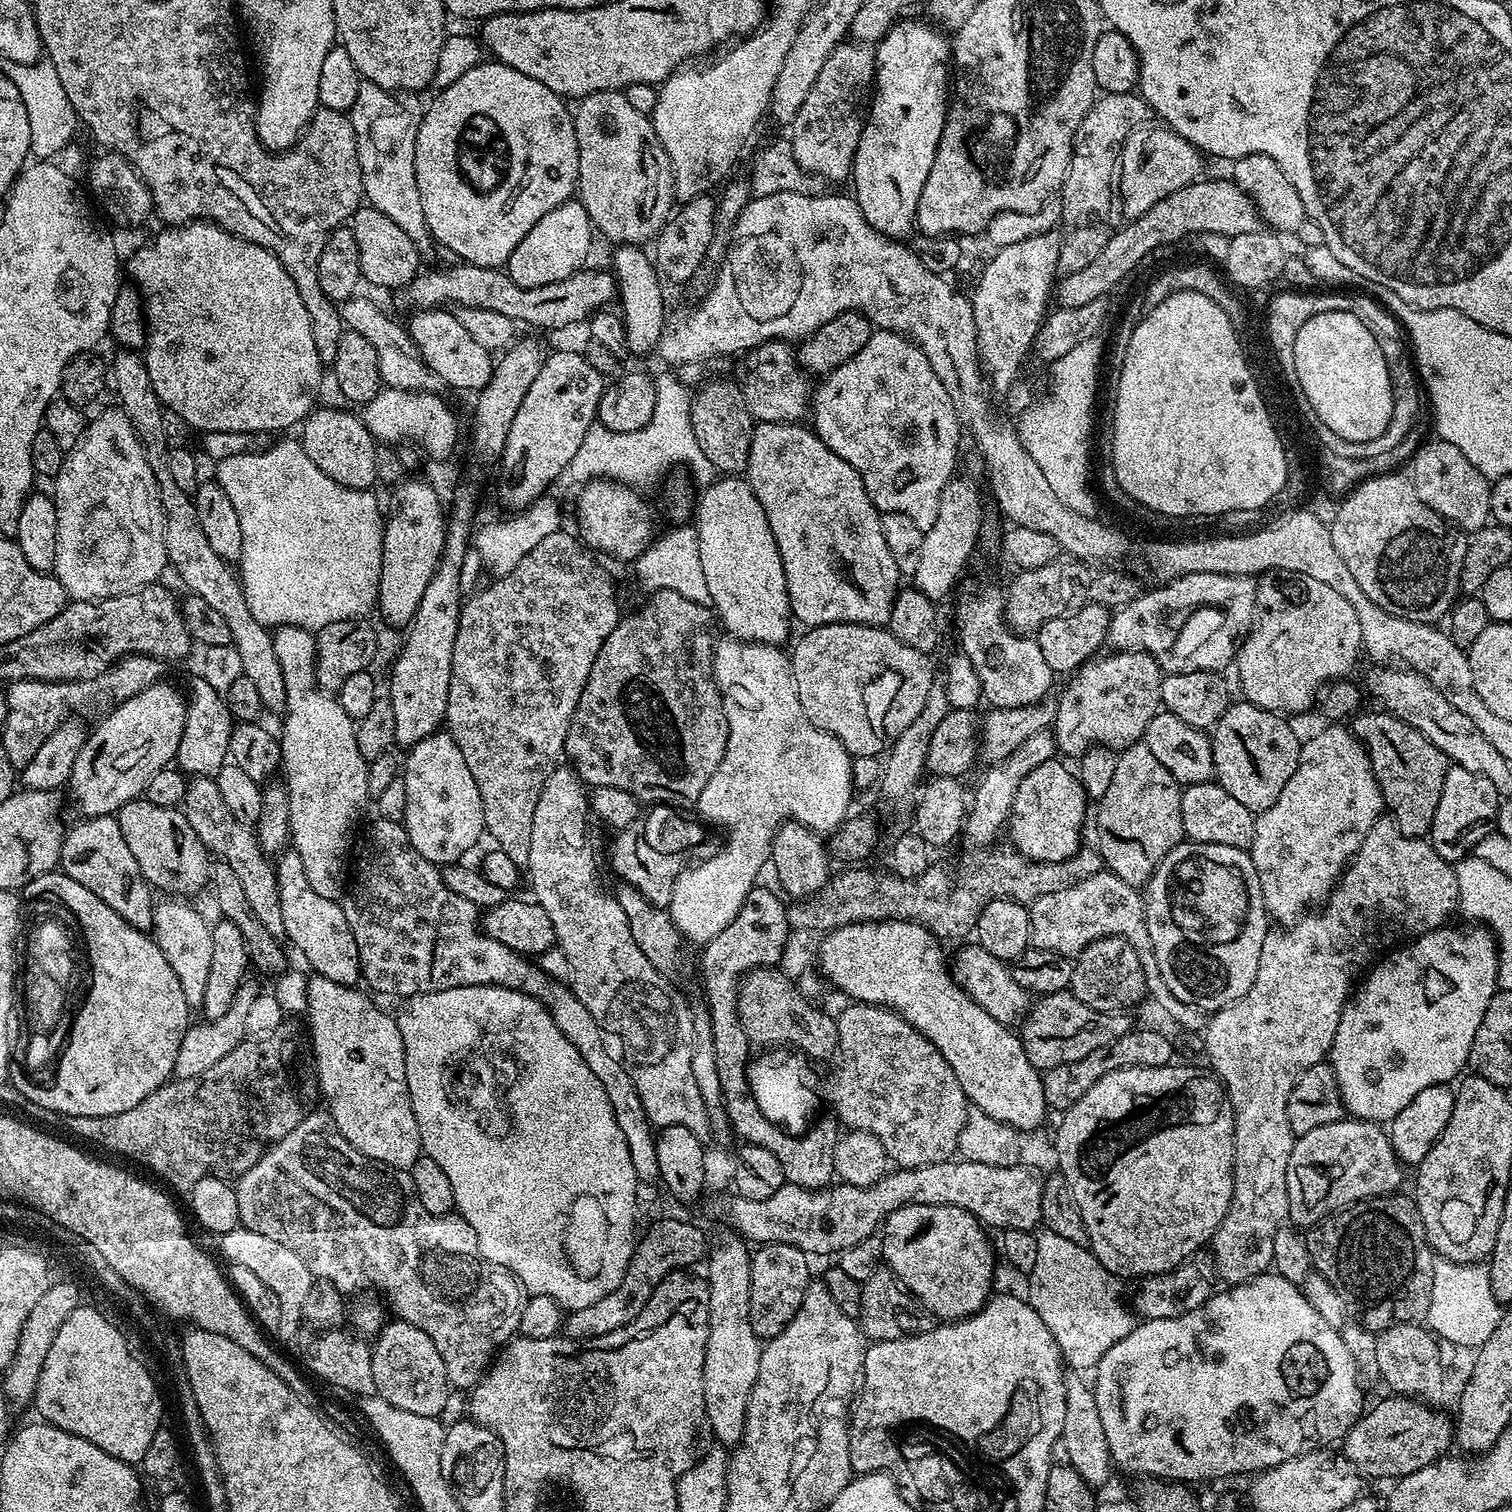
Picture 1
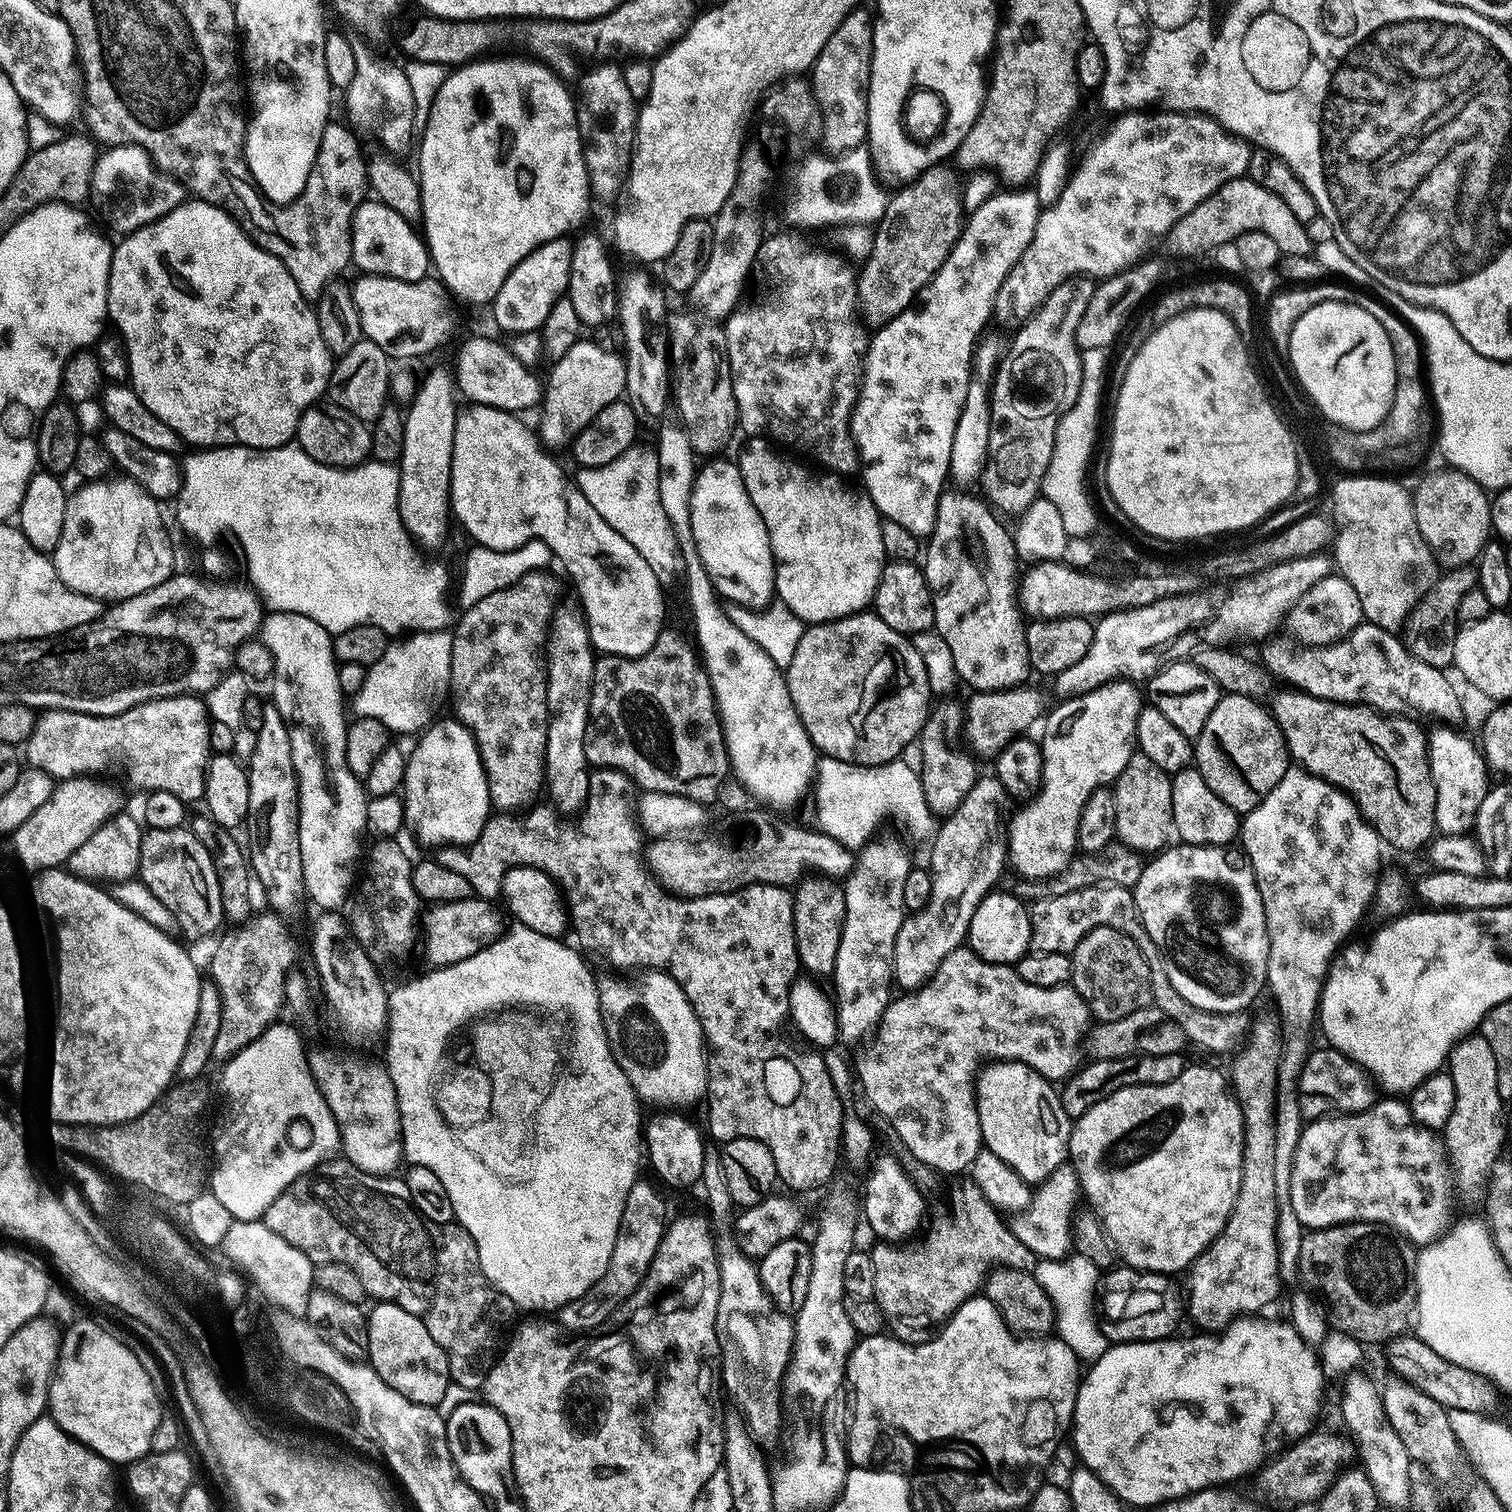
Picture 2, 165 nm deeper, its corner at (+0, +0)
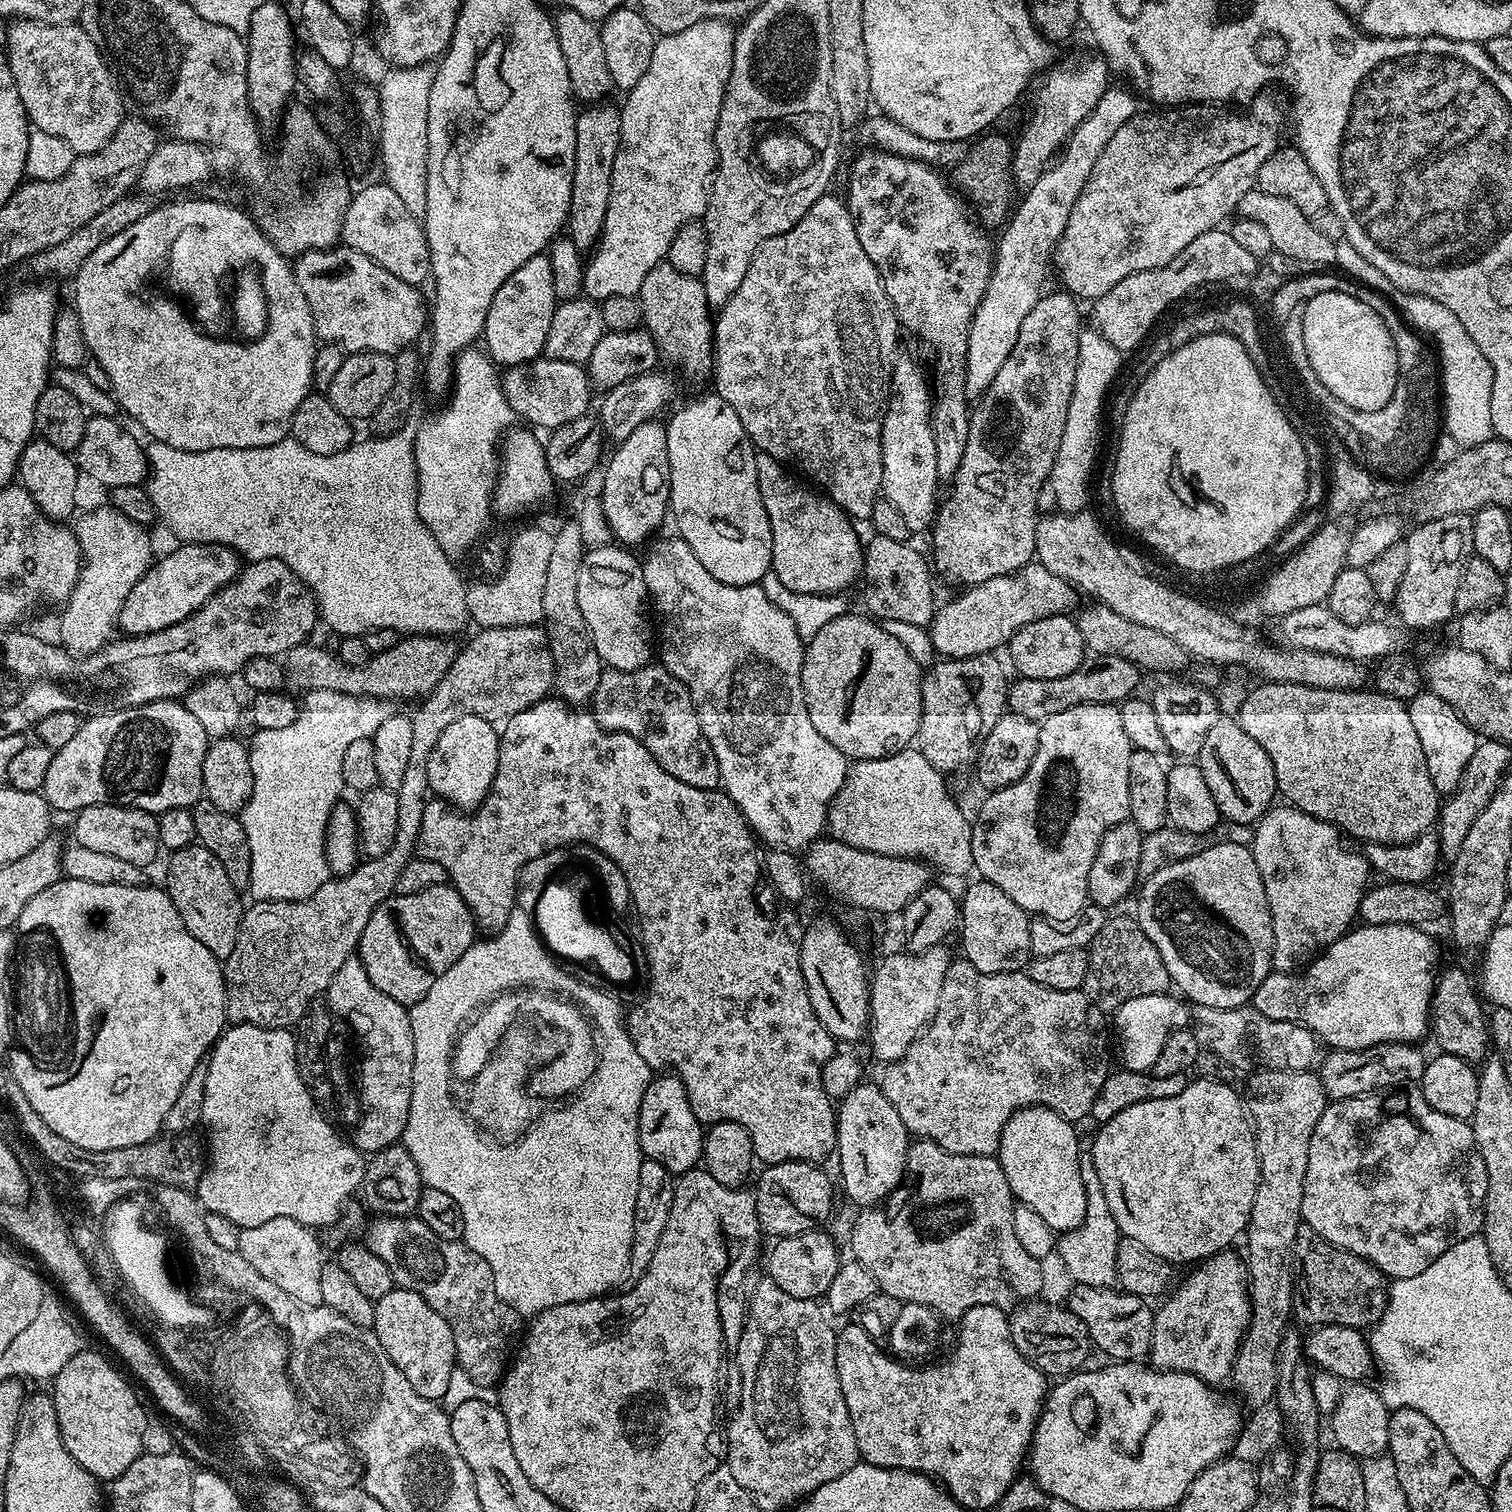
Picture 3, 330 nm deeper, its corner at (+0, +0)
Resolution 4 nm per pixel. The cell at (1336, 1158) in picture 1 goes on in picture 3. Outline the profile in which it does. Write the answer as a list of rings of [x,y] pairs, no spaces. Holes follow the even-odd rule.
[[[1374,1094],[1374,1120],[1368,1120],[1368,1142],[1364,1144],[1364,1128],[1362,1124],[1362,1096],[1351,1096],[1345,1100],[1333,1100],[1325,1107],[1322,1118],[1318,1118],[1318,1126],[1314,1126],[1314,1134],[1310,1138],[1310,1154],[1306,1162],[1306,1182],[1302,1194],[1302,1220],[1309,1228],[1335,1248],[1353,1252],[1355,1256],[1363,1256],[1374,1264],[1385,1277],[1393,1281],[1414,1278],[1414,1274],[1422,1274],[1426,1266],[1430,1266],[1439,1256],[1446,1254],[1450,1246],[1462,1242],[1466,1238],[1477,1235],[1484,1226],[1484,1199],[1488,1193],[1486,1182],[1486,1166],[1482,1162],[1480,1152],[1476,1148],[1476,1139],[1472,1133],[1472,1125],[1468,1120],[1459,1120],[1453,1116],[1434,1110],[1434,1116],[1428,1116],[1426,1126],[1420,1128],[1420,1106],[1418,1102],[1397,1102],[1392,1110],[1388,1110],[1388,1094]]]

